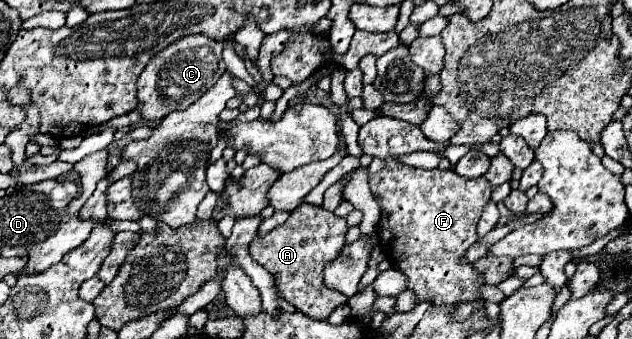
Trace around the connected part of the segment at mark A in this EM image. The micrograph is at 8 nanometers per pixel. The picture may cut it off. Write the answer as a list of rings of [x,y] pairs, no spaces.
[[[302,204],[290,214],[284,224],[276,226],[266,236],[254,238],[250,244],[250,254],[270,274],[278,276],[280,294],[290,304],[294,304],[302,312],[308,312],[308,316],[312,318],[328,318],[336,306],[346,304],[348,300],[338,290],[328,288],[322,278],[324,262],[334,260],[336,252],[340,252],[340,248],[344,246],[346,230],[346,218],[338,218],[334,212],[324,210],[322,206]]]

